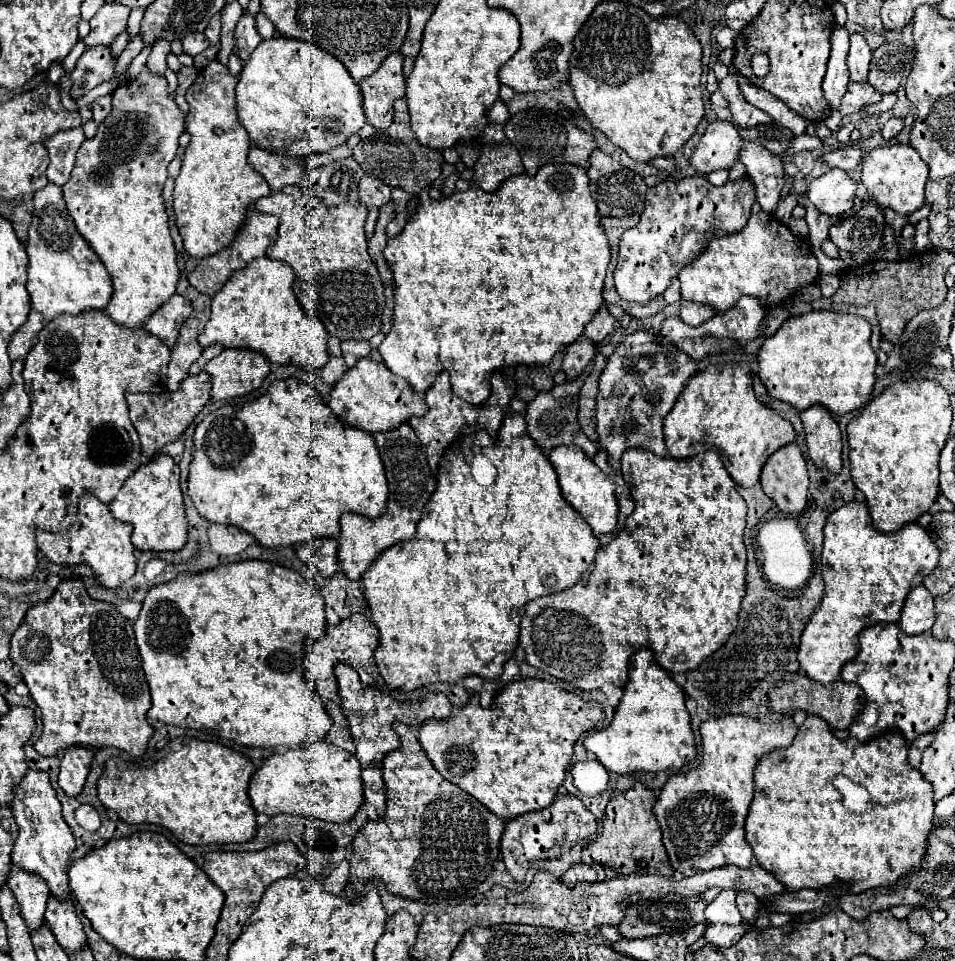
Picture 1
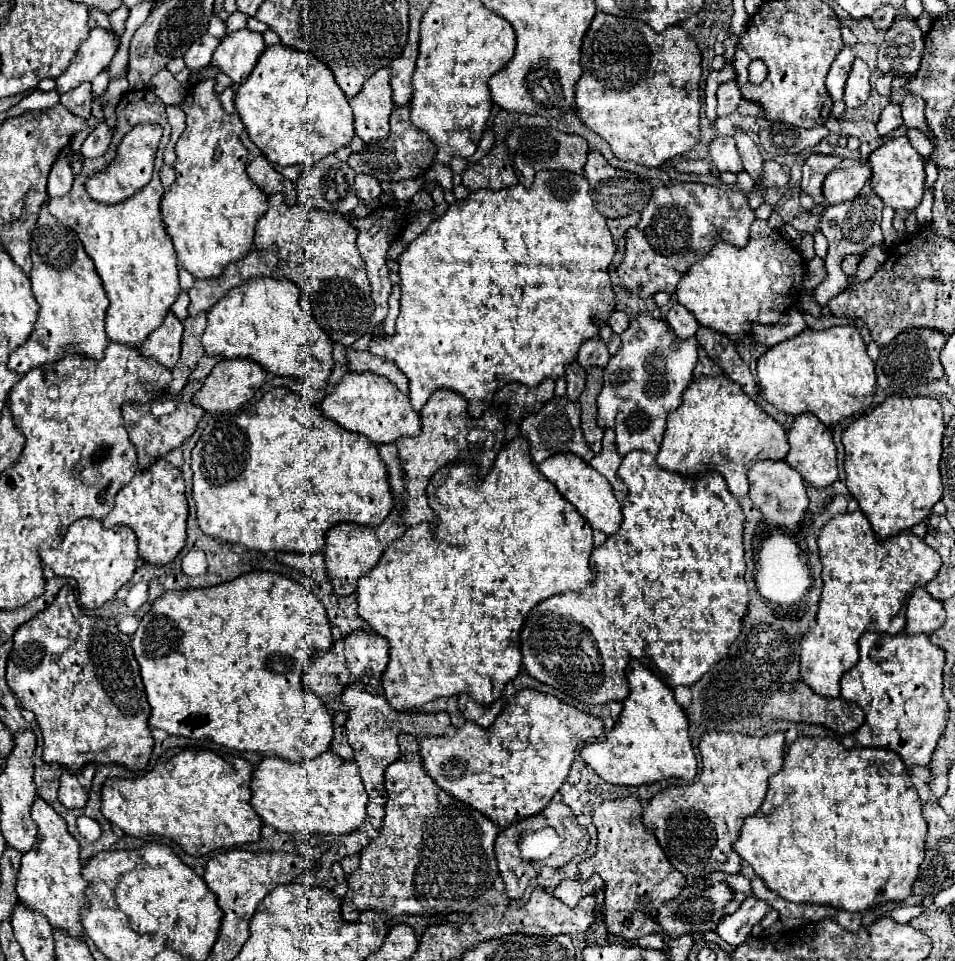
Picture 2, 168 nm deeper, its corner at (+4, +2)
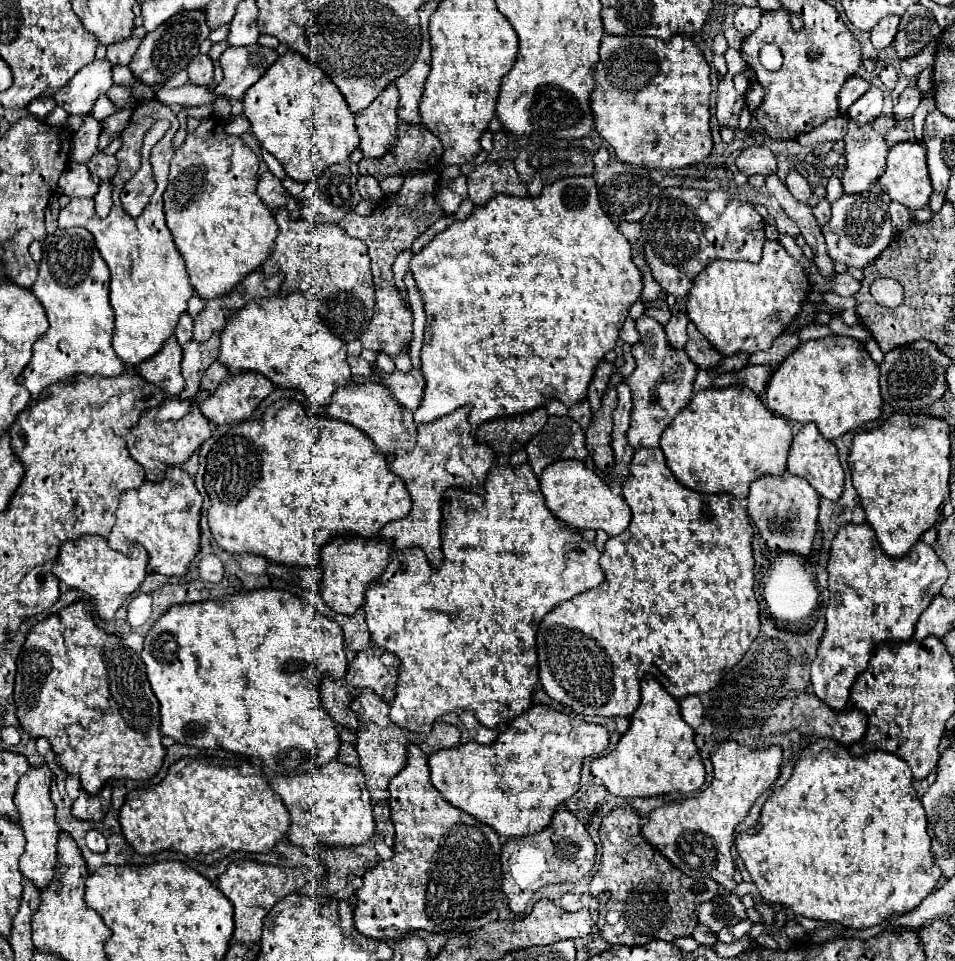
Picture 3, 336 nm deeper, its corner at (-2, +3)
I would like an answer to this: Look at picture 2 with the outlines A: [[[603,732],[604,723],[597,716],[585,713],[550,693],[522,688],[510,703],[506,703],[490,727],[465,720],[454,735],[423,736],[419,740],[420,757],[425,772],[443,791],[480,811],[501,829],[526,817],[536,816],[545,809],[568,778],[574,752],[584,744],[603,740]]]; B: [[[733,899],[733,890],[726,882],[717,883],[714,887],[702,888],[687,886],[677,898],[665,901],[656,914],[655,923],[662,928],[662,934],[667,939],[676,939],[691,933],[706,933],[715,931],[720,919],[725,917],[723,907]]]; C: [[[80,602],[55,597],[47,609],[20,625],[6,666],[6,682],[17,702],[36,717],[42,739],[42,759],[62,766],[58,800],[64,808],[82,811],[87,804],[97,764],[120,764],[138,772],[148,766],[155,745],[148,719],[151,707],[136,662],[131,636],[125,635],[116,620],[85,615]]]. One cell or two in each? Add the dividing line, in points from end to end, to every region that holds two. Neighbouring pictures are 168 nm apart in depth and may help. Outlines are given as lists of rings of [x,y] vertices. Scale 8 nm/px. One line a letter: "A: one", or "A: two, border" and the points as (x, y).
A: one
B: one
C: two, border (95, 765), (88, 763), (75, 772), (71, 772), (66, 767), (62, 768)

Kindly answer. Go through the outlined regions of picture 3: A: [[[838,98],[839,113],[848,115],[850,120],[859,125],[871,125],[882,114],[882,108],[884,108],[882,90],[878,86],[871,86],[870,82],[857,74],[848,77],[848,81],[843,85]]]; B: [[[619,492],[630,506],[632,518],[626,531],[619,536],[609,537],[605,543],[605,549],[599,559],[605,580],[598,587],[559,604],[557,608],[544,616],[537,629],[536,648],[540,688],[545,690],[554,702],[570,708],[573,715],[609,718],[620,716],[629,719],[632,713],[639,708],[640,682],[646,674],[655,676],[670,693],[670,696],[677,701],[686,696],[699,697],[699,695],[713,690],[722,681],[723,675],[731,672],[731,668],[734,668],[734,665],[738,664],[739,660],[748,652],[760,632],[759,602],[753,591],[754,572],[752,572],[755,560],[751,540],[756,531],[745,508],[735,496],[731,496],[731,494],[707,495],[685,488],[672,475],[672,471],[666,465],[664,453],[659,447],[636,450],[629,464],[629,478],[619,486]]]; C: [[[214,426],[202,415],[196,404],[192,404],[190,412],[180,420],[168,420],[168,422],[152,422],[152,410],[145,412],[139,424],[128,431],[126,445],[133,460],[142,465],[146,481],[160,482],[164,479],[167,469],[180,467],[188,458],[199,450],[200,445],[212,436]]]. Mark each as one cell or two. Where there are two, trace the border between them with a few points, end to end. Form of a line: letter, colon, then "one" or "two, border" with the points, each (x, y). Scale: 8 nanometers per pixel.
A: two, border (870, 85), (849, 107), (846, 112), (847, 114)
B: one
C: one

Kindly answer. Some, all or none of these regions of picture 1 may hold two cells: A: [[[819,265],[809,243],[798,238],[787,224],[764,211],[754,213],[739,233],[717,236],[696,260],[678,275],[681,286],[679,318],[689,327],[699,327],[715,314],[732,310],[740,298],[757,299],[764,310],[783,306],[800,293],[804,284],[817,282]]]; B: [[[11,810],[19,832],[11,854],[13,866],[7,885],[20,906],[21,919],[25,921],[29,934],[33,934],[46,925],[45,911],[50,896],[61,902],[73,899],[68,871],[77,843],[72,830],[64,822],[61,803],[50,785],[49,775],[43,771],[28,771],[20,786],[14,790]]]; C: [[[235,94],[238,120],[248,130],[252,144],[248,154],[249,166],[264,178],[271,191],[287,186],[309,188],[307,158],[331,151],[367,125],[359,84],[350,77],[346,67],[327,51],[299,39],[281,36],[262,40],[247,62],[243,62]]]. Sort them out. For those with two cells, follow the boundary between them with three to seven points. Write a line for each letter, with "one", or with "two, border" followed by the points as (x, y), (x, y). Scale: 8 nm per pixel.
A: two, border (682, 300), (691, 300), (702, 305), (708, 305), (715, 313)
B: two, border (13, 866), (39, 877), (51, 895)
C: two, border (252, 145), (292, 158), (306, 158)

